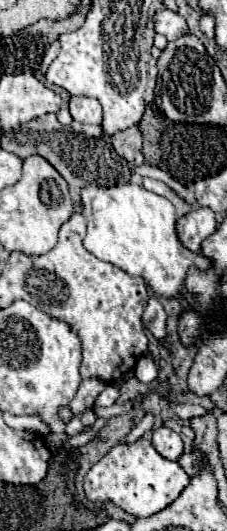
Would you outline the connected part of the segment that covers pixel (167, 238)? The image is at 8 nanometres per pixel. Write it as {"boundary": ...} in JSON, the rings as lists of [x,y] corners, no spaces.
{"boundary":[[[122,183],[112,187],[82,187],[82,215],[88,223],[84,247],[102,261],[108,261],[130,275],[140,275],[160,297],[174,297],[182,291],[186,271],[190,267],[208,269],[210,259],[188,251],[176,237],[174,205],[146,191],[142,185]]]}

